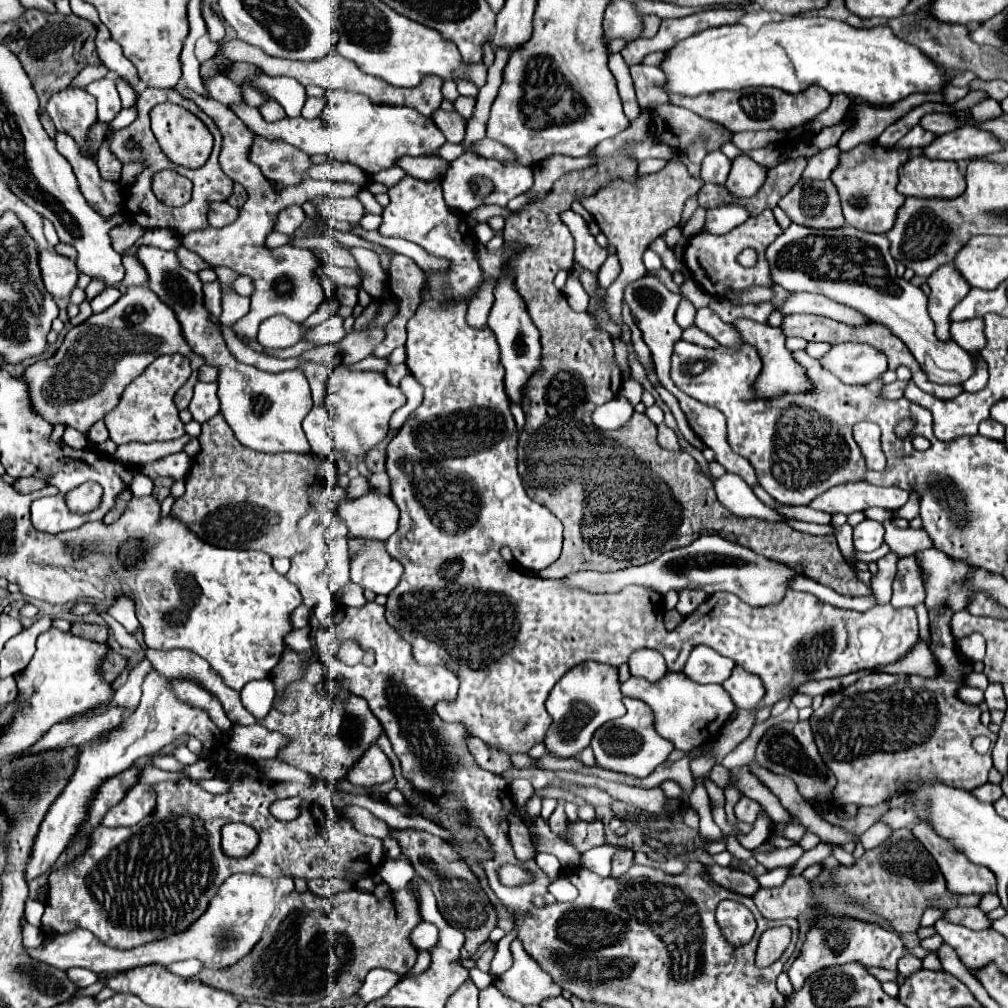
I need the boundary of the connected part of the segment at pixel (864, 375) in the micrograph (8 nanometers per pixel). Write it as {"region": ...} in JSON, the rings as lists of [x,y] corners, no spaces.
{"region":[[[839,343],[821,357],[821,363],[849,385],[871,383],[887,371],[885,353],[867,343]]]}

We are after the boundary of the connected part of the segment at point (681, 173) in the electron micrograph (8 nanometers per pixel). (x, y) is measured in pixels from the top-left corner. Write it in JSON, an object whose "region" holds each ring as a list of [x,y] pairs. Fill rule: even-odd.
{"region":[[[671,159],[661,171],[651,173],[651,175],[635,175],[635,181],[625,181],[625,179],[611,179],[603,189],[599,189],[595,195],[589,197],[577,197],[581,205],[595,217],[599,229],[607,235],[609,245],[617,249],[617,257],[621,261],[621,273],[615,279],[613,285],[607,287],[607,297],[605,297],[605,307],[607,315],[613,323],[621,327],[621,333],[613,337],[615,345],[615,363],[621,371],[621,377],[629,377],[629,349],[631,343],[623,339],[623,315],[621,315],[621,301],[623,301],[623,291],[629,283],[639,279],[641,275],[647,273],[643,265],[643,253],[649,247],[649,243],[657,237],[661,237],[669,227],[677,225],[681,219],[683,203],[701,189],[703,181],[693,179],[687,173],[687,167],[679,159]]]}

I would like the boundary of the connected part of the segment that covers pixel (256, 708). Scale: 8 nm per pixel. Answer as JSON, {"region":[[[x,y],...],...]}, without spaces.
{"region":[[[271,677],[251,681],[243,687],[241,691],[241,703],[243,707],[253,713],[259,721],[267,717],[269,709],[273,707],[273,697],[275,697],[275,685]]]}

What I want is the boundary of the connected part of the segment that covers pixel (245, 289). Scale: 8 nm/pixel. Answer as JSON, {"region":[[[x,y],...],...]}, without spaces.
{"region":[[[247,275],[237,277],[237,281],[233,283],[233,287],[235,287],[235,291],[237,291],[239,295],[247,295],[247,297],[251,297],[253,291],[255,291],[255,287],[253,287],[253,279],[247,277]]]}

